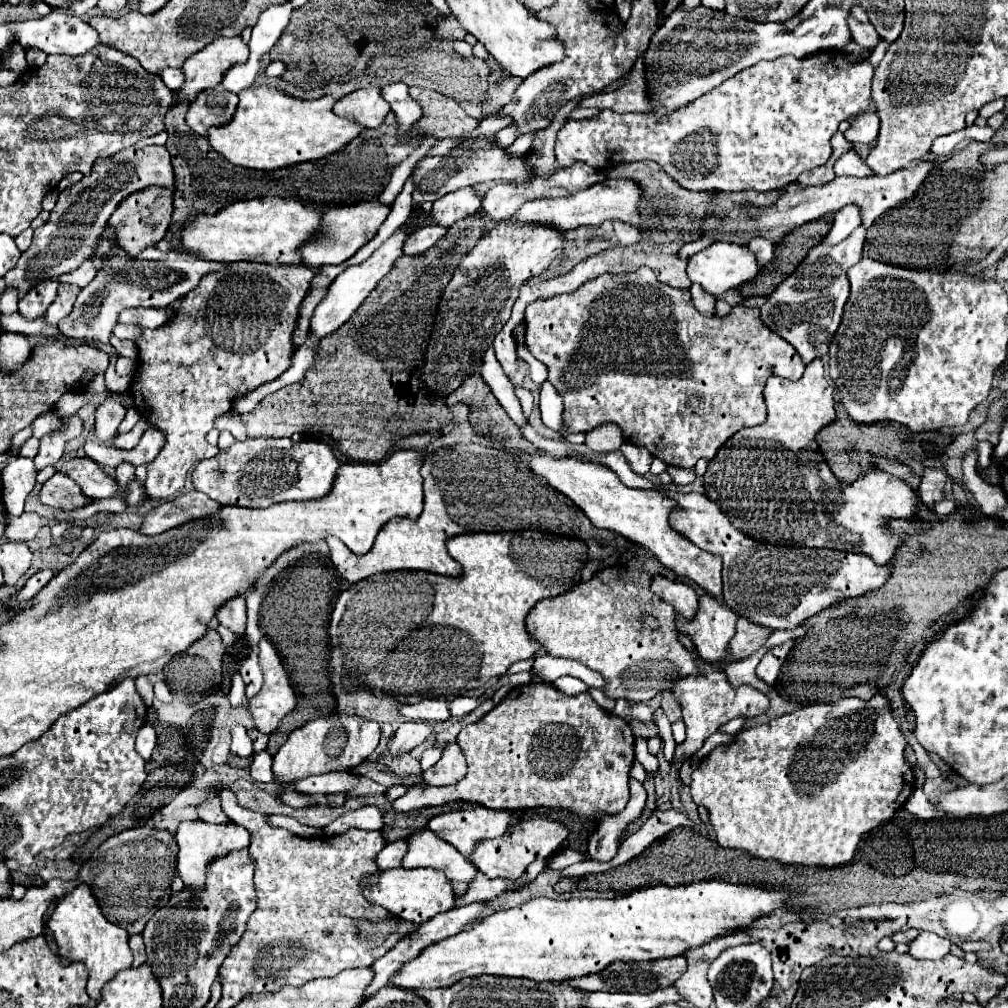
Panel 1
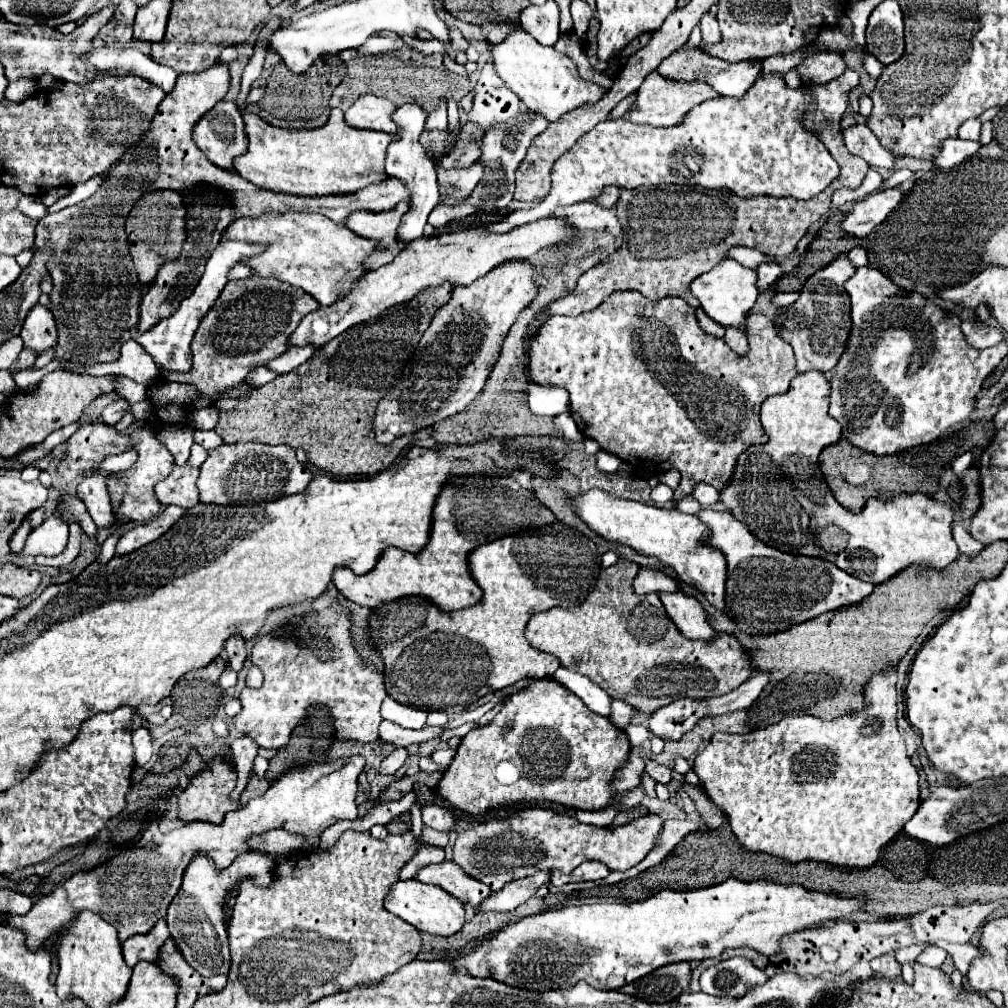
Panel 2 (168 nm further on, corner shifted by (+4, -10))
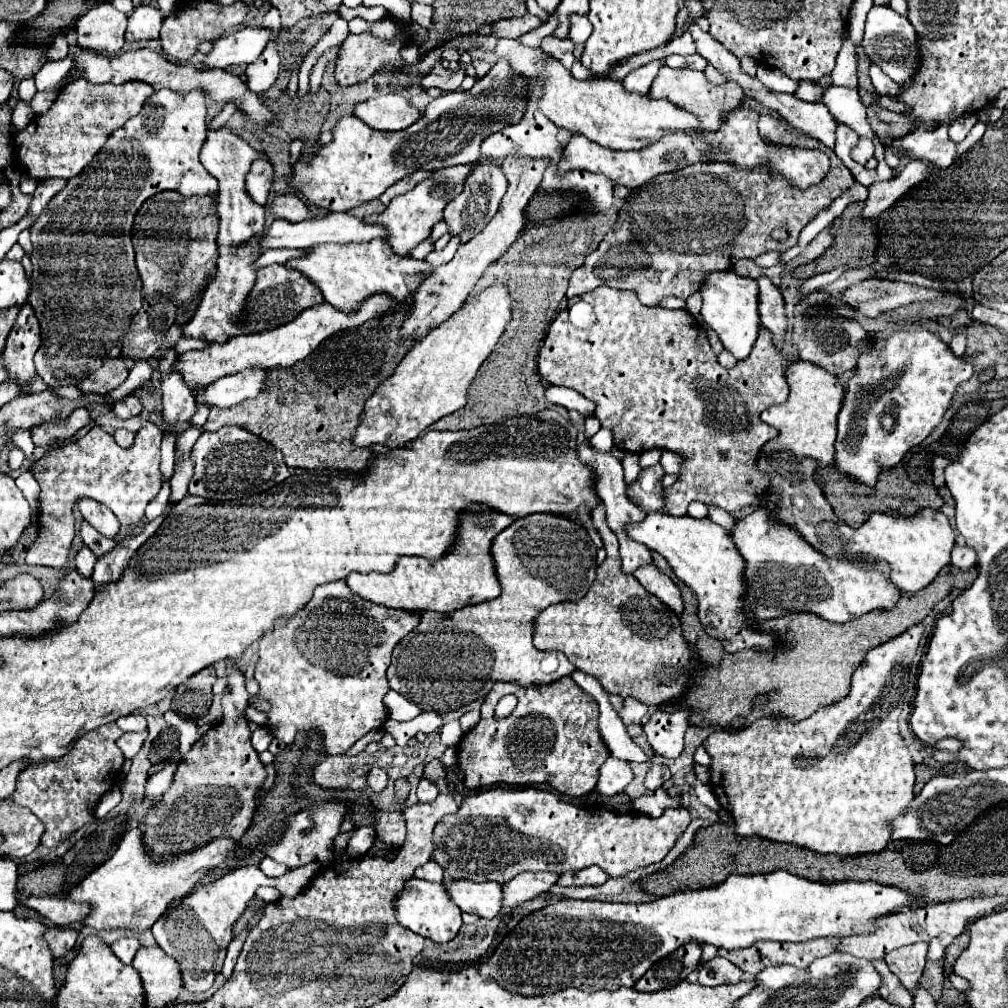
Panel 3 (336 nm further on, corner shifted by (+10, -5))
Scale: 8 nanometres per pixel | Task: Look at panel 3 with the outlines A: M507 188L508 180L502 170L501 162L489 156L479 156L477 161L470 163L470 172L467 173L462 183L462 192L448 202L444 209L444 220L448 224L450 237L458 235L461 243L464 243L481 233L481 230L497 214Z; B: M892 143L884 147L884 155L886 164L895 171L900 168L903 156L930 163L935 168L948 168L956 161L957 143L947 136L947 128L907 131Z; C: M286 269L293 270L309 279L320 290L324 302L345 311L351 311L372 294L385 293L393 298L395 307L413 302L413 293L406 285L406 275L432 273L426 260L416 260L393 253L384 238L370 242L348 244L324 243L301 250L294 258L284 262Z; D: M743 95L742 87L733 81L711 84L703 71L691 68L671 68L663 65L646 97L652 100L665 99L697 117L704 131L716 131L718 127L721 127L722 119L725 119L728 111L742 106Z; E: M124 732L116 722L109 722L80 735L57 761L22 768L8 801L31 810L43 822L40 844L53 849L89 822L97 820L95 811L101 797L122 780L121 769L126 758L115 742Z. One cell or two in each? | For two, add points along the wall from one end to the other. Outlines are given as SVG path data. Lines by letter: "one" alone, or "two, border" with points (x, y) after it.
A: one
B: one
C: one
D: one
E: one

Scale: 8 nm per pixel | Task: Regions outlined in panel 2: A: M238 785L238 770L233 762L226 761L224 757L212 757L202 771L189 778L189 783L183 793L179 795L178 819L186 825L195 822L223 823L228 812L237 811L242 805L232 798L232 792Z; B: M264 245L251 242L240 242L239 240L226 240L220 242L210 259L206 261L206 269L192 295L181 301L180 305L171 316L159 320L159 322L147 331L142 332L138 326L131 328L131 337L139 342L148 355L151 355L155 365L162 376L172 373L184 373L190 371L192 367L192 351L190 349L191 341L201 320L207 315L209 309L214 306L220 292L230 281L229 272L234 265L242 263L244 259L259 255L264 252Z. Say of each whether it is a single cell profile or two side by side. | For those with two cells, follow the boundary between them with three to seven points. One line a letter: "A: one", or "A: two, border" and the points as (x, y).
A: one
B: one

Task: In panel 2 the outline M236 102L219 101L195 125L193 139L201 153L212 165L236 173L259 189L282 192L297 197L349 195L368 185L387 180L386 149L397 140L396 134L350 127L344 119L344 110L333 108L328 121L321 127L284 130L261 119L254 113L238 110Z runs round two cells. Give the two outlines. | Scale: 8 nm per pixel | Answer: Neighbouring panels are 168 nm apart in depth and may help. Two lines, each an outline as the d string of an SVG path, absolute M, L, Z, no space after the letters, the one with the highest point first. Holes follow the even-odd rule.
M219 101L207 114L203 115L193 132L195 145L199 147L208 161L232 173L235 173L234 160L246 154L248 150L247 132L245 132L242 111L238 110L238 106L236 102Z
M333 108L328 121L321 127L301 130L284 130L261 119L254 113L242 111L248 150L234 160L235 173L259 189L282 192L297 197L322 197L329 195L349 195L368 185L387 180L386 149L397 140L396 134L357 129L350 127L344 119L344 110Z

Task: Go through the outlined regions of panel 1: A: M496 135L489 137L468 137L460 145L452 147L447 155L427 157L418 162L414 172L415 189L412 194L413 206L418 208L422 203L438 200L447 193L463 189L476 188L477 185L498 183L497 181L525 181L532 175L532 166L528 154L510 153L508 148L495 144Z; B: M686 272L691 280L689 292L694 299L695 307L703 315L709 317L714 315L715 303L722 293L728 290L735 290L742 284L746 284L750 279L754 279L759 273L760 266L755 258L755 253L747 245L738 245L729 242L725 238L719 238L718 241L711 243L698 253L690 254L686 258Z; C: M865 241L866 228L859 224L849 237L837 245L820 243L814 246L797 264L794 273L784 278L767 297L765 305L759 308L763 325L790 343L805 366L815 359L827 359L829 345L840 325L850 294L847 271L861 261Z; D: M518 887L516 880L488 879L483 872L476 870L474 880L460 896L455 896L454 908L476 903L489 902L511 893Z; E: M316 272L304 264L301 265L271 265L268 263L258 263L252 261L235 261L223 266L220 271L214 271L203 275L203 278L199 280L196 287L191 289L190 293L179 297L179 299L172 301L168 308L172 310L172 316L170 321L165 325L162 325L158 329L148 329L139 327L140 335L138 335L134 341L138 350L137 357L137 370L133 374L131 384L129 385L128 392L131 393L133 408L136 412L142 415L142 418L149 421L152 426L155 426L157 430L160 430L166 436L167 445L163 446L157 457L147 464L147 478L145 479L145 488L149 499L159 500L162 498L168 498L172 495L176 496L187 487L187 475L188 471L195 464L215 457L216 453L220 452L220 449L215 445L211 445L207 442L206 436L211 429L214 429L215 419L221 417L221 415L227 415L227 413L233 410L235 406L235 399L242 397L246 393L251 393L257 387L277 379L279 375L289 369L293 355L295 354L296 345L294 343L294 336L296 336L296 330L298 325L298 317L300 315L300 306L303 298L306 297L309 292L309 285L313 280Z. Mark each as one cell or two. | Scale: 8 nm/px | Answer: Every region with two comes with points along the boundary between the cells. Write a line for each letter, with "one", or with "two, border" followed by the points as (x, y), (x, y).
A: one
B: two, border (692, 283), (698, 282), (708, 292), (717, 297)
C: one
D: one
E: one

